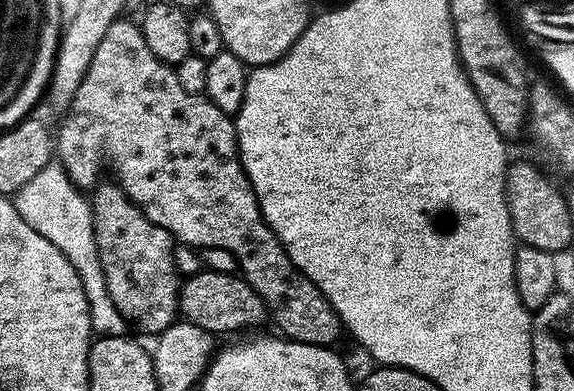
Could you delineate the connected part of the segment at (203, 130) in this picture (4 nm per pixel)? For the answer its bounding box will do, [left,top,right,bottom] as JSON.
[53,19,341,347]

